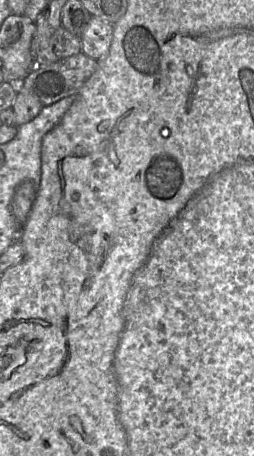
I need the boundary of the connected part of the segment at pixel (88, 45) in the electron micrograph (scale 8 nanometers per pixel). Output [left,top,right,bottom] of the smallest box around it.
[80,16,114,61]

